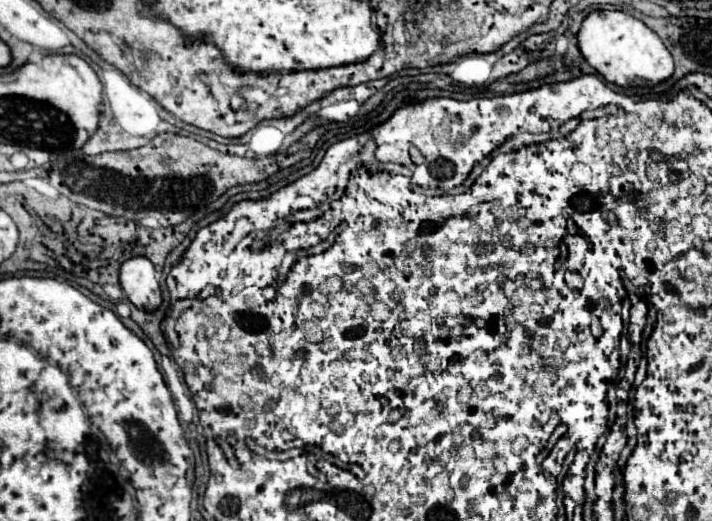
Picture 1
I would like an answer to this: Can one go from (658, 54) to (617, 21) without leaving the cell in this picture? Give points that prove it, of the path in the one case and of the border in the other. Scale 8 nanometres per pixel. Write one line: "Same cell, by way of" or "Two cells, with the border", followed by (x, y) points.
Same cell, by way of (637, 36)

